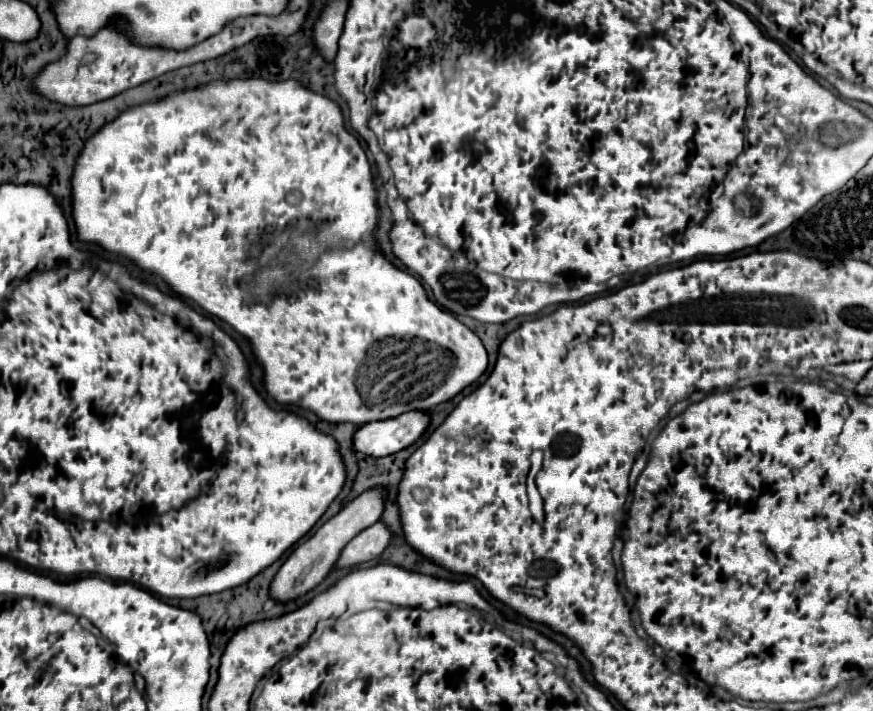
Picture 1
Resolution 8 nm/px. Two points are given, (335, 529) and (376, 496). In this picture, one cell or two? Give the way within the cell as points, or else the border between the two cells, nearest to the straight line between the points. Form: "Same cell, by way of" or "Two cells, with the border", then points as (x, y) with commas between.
Same cell, by way of (355, 518)

